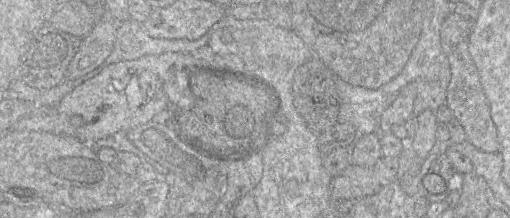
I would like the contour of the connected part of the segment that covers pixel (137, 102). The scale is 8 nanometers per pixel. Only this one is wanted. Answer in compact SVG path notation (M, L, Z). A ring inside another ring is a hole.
M166 52L146 55L137 60L115 62L74 88L56 107L68 116L80 117L80 126L74 137L83 143L93 145L94 142L118 131L128 132L151 121L155 115L169 107L164 92L165 82L172 77L185 77L189 82L193 71L208 65L211 64L182 52Z

